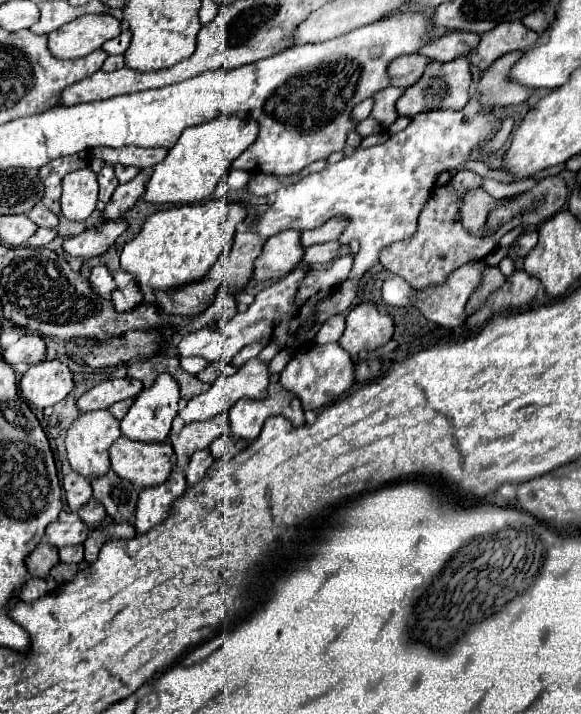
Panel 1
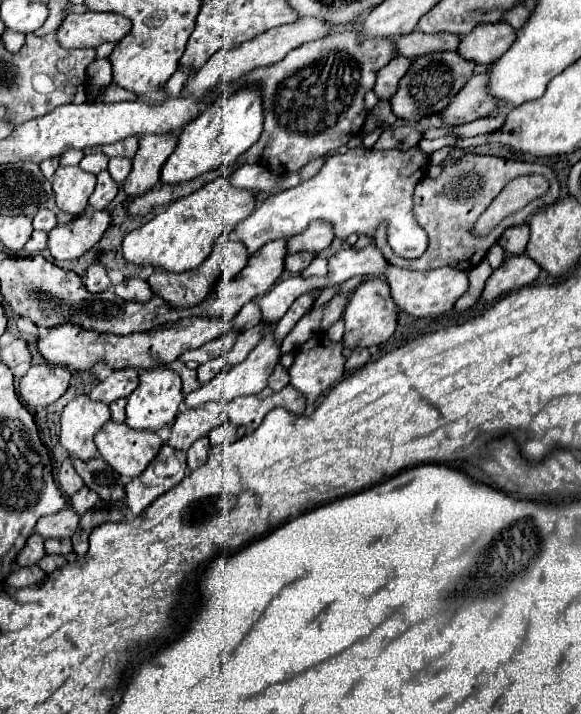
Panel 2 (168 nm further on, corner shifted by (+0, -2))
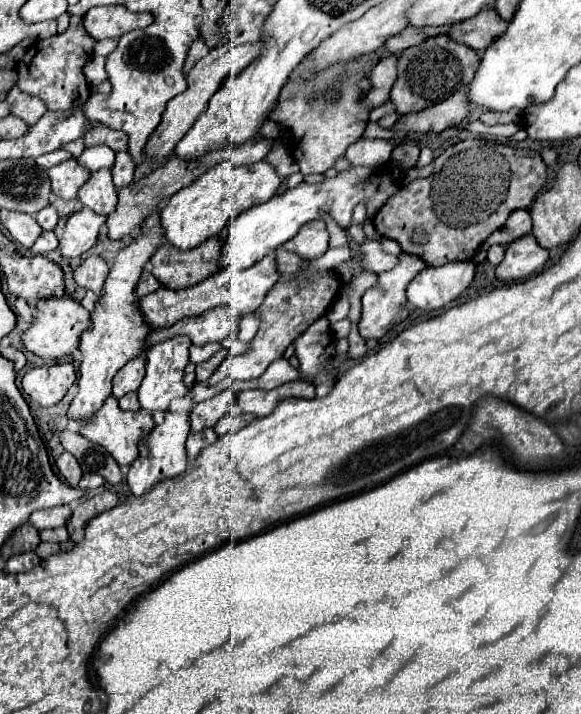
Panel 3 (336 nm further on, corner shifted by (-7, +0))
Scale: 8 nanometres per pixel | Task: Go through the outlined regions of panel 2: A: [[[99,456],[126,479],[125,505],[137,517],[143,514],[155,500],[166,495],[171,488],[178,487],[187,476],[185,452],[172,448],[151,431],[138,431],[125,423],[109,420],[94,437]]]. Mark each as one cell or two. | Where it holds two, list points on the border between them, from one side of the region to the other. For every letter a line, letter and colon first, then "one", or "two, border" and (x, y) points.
A: two, border (164, 443), (140, 475), (126, 480)

